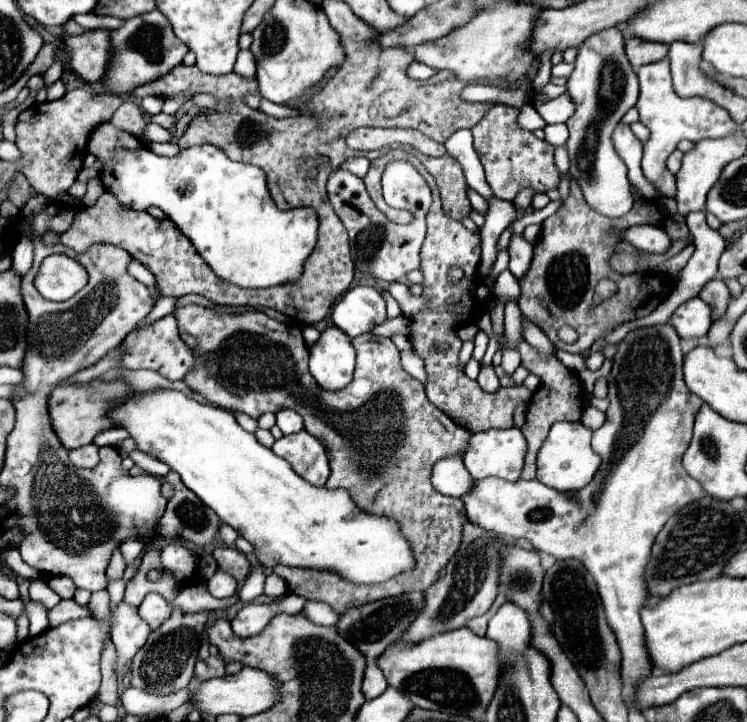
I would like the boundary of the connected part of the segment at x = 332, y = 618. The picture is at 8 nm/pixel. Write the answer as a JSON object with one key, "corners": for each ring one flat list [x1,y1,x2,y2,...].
{"corners":[[314,600,306,602,304,614,306,614,312,622,316,622,316,624,320,624,320,626,336,626,338,620,340,620,340,616,332,610,332,606,328,606,328,604,324,604,324,602,314,602]]}

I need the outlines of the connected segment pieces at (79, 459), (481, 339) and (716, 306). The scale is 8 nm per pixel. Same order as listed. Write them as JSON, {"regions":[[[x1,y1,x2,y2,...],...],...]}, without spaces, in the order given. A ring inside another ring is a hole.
{"regions":[[[88,444,76,450,70,450,70,462,78,468,94,468,98,464,98,446]],[[478,330,476,338,474,338,474,354,472,356,480,362,482,356,484,356,484,352,486,352,486,348,488,348,488,336,482,330]],[[712,280,712,284,706,284,700,292,700,298,710,304,712,308,712,322,718,322,726,316,730,292,722,280]]]}

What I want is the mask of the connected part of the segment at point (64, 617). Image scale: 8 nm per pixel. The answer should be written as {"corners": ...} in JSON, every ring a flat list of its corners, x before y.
{"corners":[[74,598,70,600,60,600,50,612,48,612,48,618,50,618,50,626,58,626,60,622,68,622,68,620,74,620,74,618,84,618,84,616,90,616,90,610,76,604]]}

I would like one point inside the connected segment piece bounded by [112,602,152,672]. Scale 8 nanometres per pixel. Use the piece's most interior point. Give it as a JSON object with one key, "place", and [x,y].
{"place":[129,633]}

